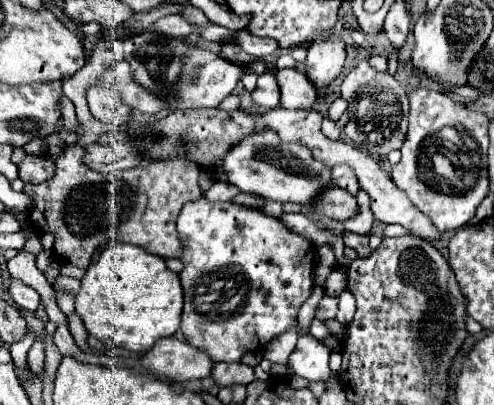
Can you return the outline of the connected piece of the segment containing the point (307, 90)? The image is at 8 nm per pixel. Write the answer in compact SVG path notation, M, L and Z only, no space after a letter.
M277 70L277 82L281 88L281 106L283 108L307 110L319 98L319 90L299 70Z

